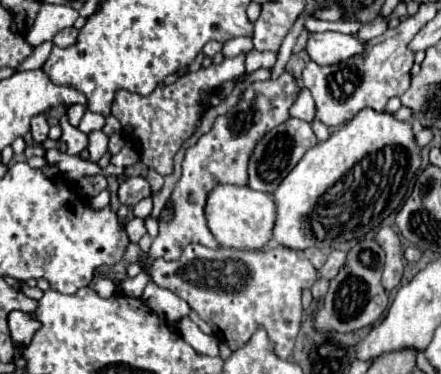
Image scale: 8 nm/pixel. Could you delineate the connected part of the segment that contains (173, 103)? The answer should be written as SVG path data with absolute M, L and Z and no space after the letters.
M245 53L237 57L225 57L219 65L209 65L207 69L199 69L197 73L189 73L177 79L173 85L159 85L149 97L139 97L135 93L119 91L111 109L121 125L133 125L135 137L143 147L141 161L155 169L161 175L173 173L173 155L179 151L183 139L189 139L195 131L195 123L205 113L207 97L213 93L221 83L231 81L245 73Z

